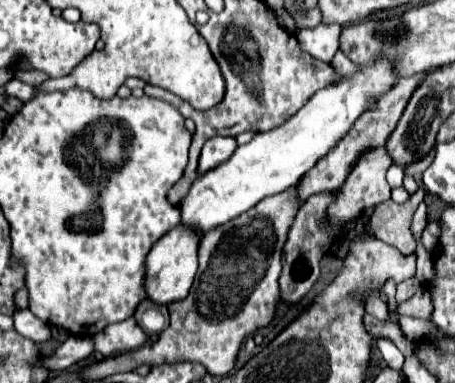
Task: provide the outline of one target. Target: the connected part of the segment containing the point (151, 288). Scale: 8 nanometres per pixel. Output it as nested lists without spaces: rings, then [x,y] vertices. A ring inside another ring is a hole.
[[[177,224],[173,230],[165,232],[163,238],[153,246],[153,250],[147,256],[147,276],[145,276],[149,300],[157,304],[169,304],[185,298],[197,272],[197,246],[201,236],[203,234],[197,234],[197,230],[189,230],[189,226]]]

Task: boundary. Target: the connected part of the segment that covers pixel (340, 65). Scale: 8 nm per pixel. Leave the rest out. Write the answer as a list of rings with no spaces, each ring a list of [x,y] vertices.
[[[337,52],[337,54],[335,54],[335,58],[331,60],[331,66],[333,66],[333,70],[337,70],[339,76],[355,74],[355,70],[357,70],[357,66],[355,66],[353,62],[349,62],[349,58],[345,58],[343,52]]]

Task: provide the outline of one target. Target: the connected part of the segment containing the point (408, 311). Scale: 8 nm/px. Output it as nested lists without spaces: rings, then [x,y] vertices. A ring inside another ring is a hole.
[[[419,288],[409,302],[399,304],[399,316],[431,318],[431,314],[433,314],[433,298],[427,288]]]

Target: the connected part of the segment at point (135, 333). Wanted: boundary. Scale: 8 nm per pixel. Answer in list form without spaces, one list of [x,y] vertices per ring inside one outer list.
[[[127,318],[119,324],[107,326],[101,334],[93,336],[97,352],[101,354],[119,354],[145,345],[146,335],[135,318]]]

